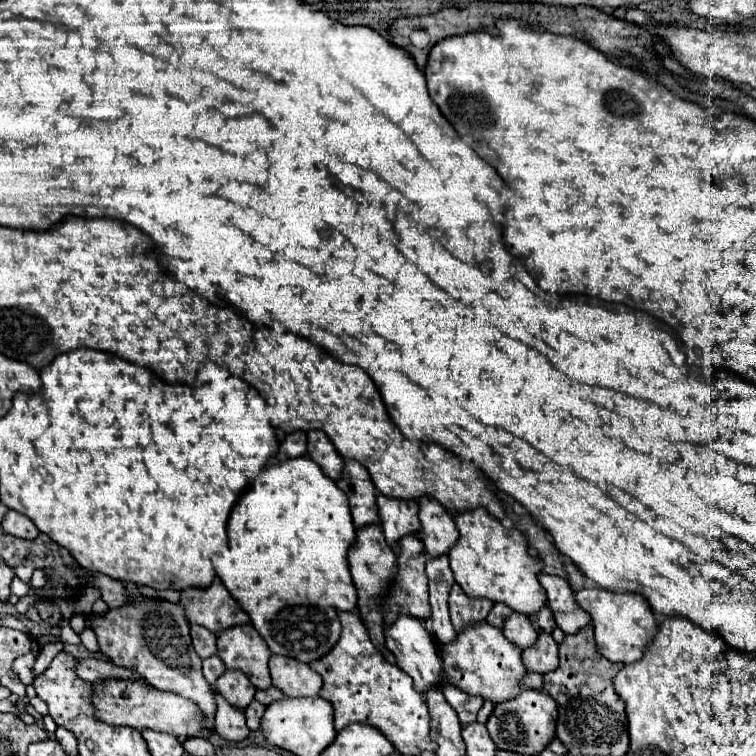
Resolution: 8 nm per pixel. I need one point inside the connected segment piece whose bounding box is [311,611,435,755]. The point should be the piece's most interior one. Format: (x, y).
(363, 688)

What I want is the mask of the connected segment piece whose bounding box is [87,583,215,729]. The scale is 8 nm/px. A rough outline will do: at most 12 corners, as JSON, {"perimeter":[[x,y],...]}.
{"perimeter":[[143,597],[89,615],[99,651],[161,691],[197,703],[213,687],[179,603]]}

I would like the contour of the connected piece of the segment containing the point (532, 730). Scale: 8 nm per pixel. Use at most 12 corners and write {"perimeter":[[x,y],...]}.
{"perimeter":[[537,689],[495,705],[497,749],[535,755],[555,737],[555,701]]}

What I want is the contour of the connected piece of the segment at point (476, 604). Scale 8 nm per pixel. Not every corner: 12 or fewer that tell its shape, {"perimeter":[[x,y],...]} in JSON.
{"perimeter":[[455,583],[449,595],[453,627],[487,617],[493,601],[467,597]]}

